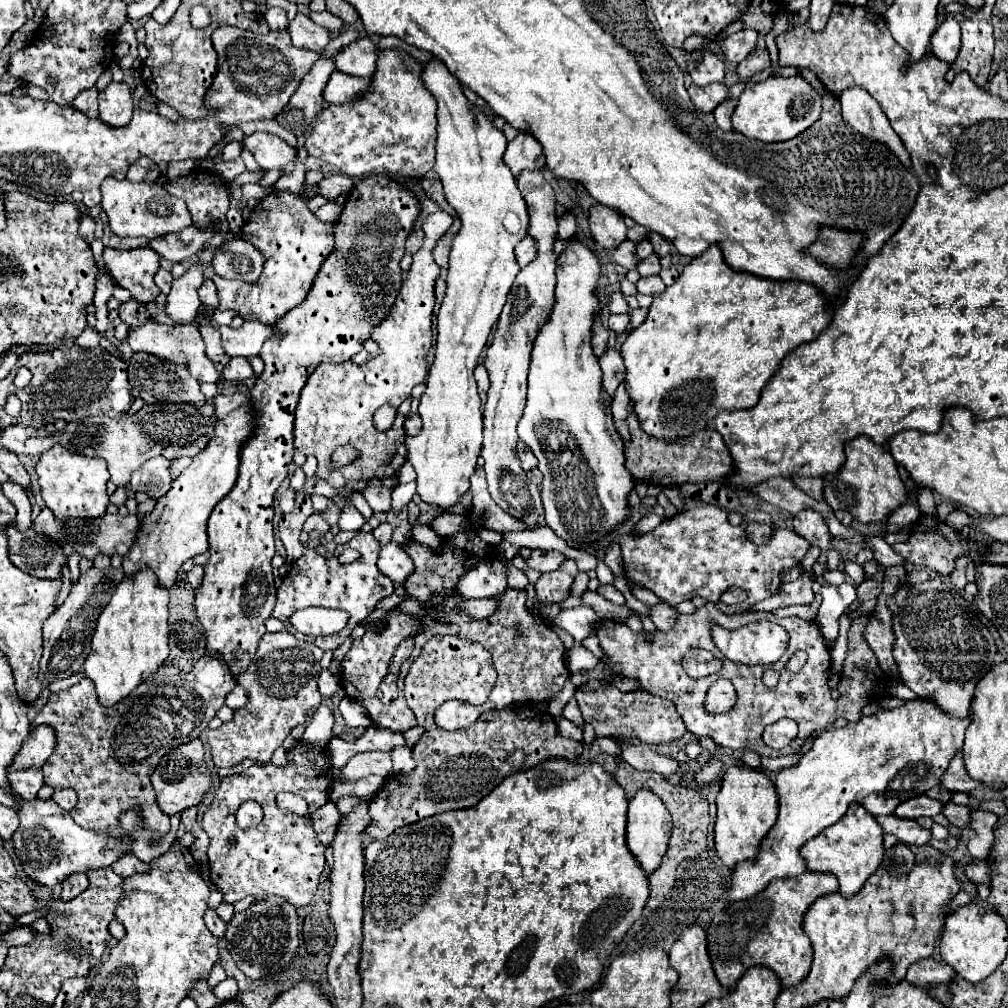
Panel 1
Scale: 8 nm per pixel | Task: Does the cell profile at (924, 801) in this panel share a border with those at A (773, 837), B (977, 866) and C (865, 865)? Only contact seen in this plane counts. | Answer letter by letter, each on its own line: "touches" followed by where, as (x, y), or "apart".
A: touches (906, 800)
B: apart
C: apart

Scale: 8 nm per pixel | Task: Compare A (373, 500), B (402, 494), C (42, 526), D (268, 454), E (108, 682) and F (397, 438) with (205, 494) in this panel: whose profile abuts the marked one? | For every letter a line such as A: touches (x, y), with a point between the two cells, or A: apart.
A: apart
B: apart
C: touches (135, 537)
D: touches (236, 478)
E: touches (153, 572)
F: apart

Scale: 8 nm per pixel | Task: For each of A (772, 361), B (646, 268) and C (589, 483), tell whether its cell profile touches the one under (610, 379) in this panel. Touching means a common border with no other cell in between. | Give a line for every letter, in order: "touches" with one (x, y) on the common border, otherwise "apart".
A: touches (623, 364)
B: apart
C: touches (601, 379)

